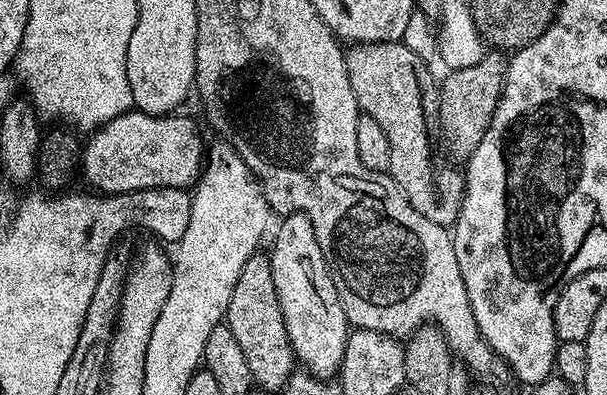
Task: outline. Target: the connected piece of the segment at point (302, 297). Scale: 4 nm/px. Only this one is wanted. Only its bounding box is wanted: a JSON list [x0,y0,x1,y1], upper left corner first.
[268,214,348,379]

